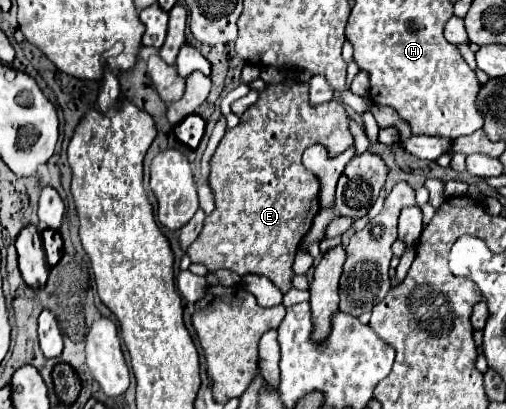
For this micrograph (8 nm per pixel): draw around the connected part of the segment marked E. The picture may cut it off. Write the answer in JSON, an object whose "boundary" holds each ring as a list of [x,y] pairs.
{"boundary":[[[305,82],[297,84],[271,84],[267,90],[259,92],[259,100],[249,106],[241,122],[227,130],[223,140],[219,142],[215,154],[209,160],[209,186],[215,196],[215,210],[205,218],[201,236],[187,248],[191,262],[201,262],[209,272],[219,268],[233,270],[239,276],[259,274],[267,276],[283,294],[293,288],[293,260],[295,252],[309,232],[315,214],[319,212],[319,182],[315,174],[305,170],[301,164],[301,154],[305,148],[313,144],[325,144],[331,148],[331,142],[343,142],[343,146],[335,148],[347,150],[353,144],[353,136],[347,128],[347,112],[341,102],[331,100],[327,104],[311,106],[309,104],[309,86]]]}

